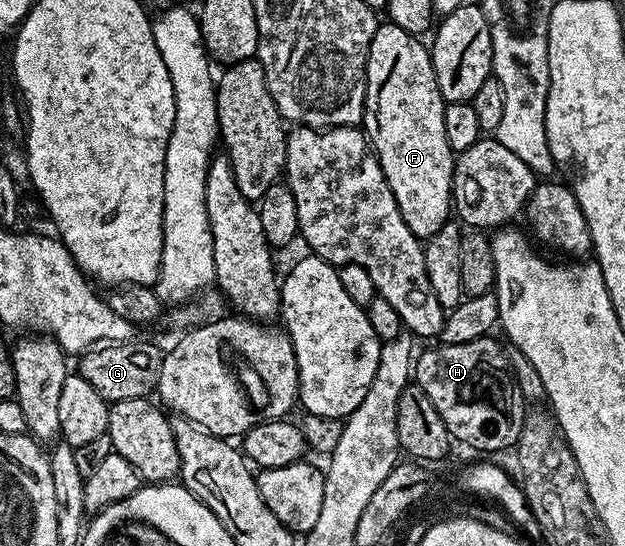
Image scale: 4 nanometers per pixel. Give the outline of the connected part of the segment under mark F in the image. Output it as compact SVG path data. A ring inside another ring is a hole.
M389 21L379 22L368 49L366 104L361 121L369 146L392 189L392 197L396 197L400 217L404 217L404 225L412 229L419 241L430 239L440 230L440 225L451 222L456 158L456 152L448 145L448 137L444 133L444 109L447 102L436 85L431 48L427 44L425 47L422 42L419 36L400 29L400 25Z

